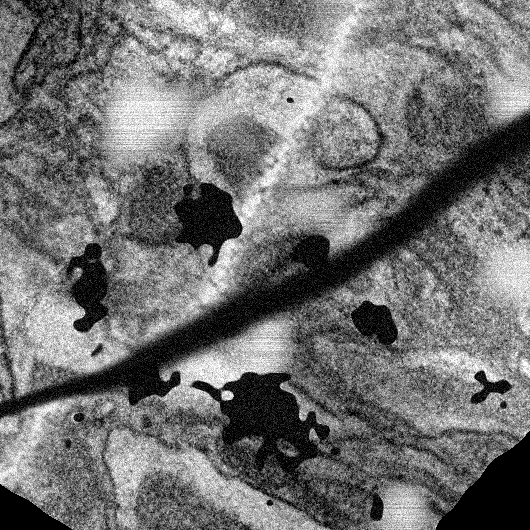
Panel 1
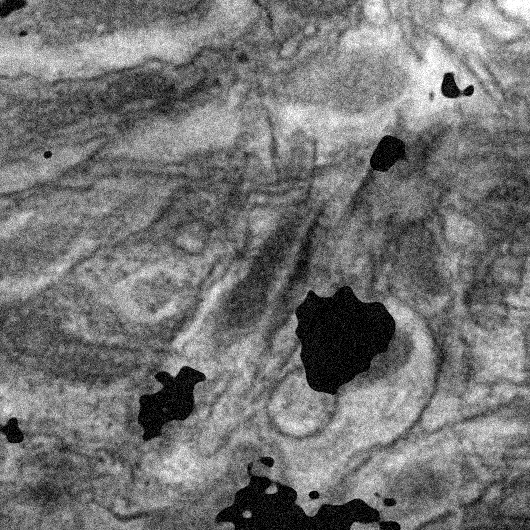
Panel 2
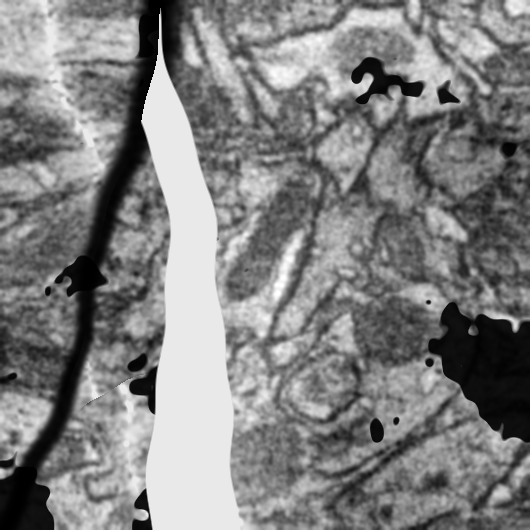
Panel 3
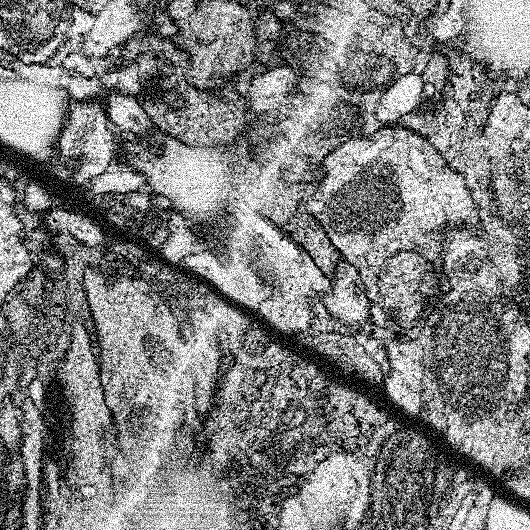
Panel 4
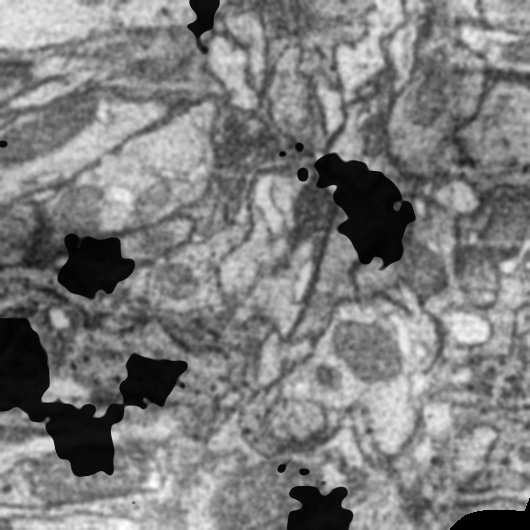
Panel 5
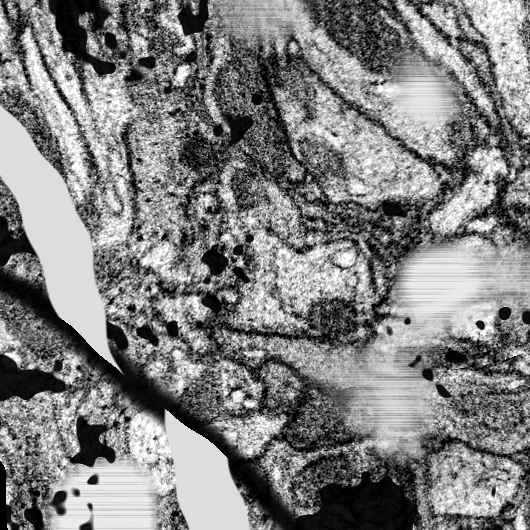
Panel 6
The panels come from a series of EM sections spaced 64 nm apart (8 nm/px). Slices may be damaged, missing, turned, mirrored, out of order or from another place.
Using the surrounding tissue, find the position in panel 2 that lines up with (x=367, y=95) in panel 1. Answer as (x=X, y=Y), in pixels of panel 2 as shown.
(x=300, y=449)

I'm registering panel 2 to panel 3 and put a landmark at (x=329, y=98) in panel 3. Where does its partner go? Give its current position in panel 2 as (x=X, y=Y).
(x=329, y=130)

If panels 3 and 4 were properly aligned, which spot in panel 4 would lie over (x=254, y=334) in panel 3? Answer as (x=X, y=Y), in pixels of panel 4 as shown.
(x=333, y=307)

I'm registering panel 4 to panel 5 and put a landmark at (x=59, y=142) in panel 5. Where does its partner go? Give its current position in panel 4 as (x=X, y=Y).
(x=76, y=415)

